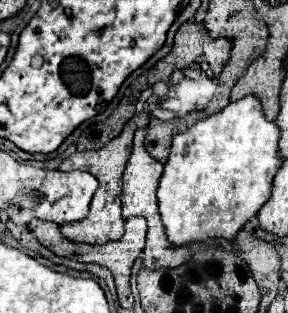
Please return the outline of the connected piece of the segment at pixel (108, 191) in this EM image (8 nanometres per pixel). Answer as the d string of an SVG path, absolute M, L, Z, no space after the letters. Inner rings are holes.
M138 112L134 114L122 128L122 132L110 140L104 148L100 150L84 150L84 152L74 152L72 156L68 156L60 168L82 168L82 170L90 170L90 174L94 174L98 178L98 190L94 194L94 202L90 204L90 212L86 218L78 220L78 222L66 222L62 224L62 234L74 242L86 242L86 244L104 244L106 240L118 240L124 232L124 218L122 218L122 174L124 174L124 166L128 162L130 150L132 150L132 138L136 128L146 126L148 124L148 114L146 112Z

